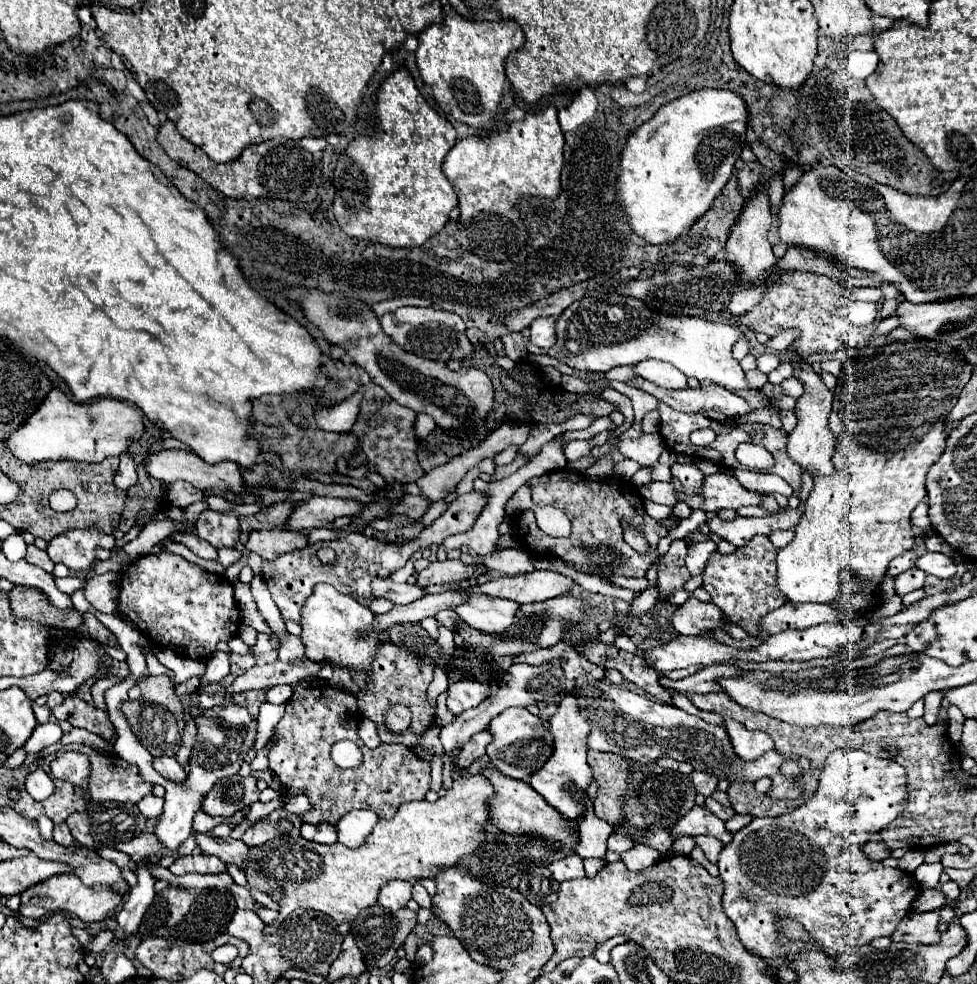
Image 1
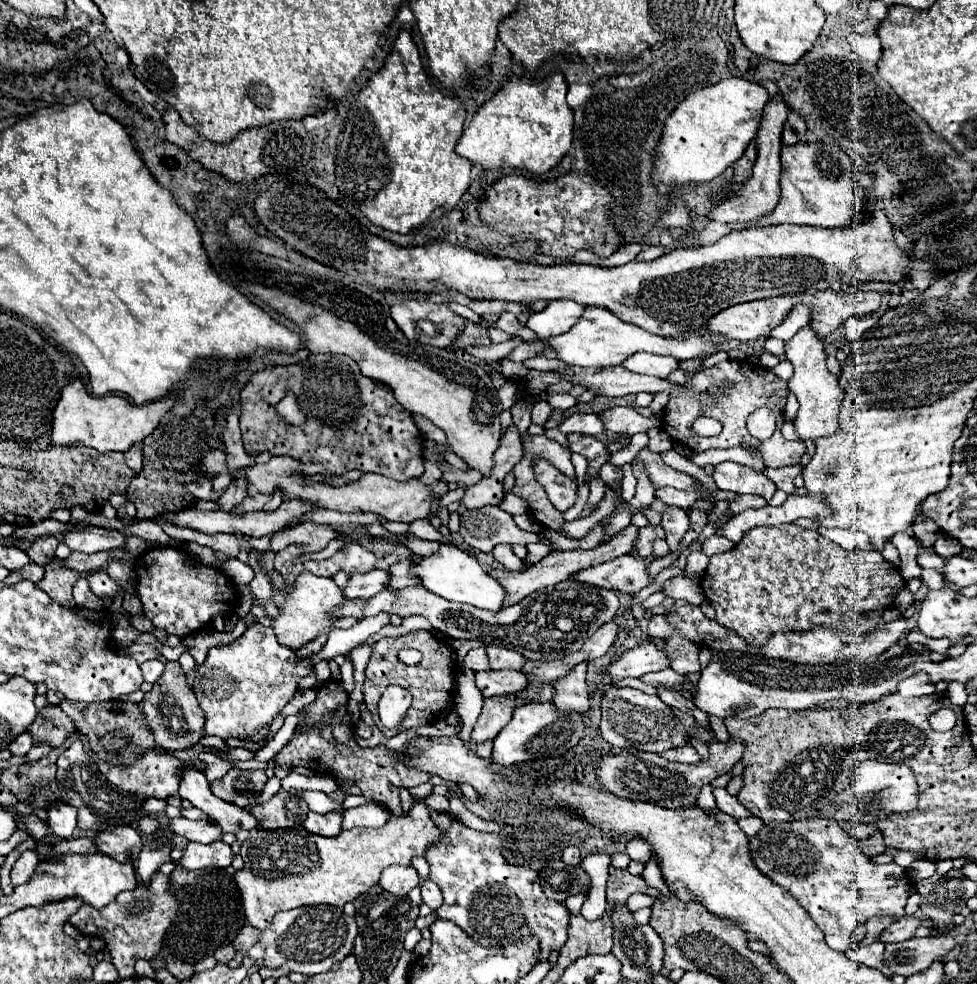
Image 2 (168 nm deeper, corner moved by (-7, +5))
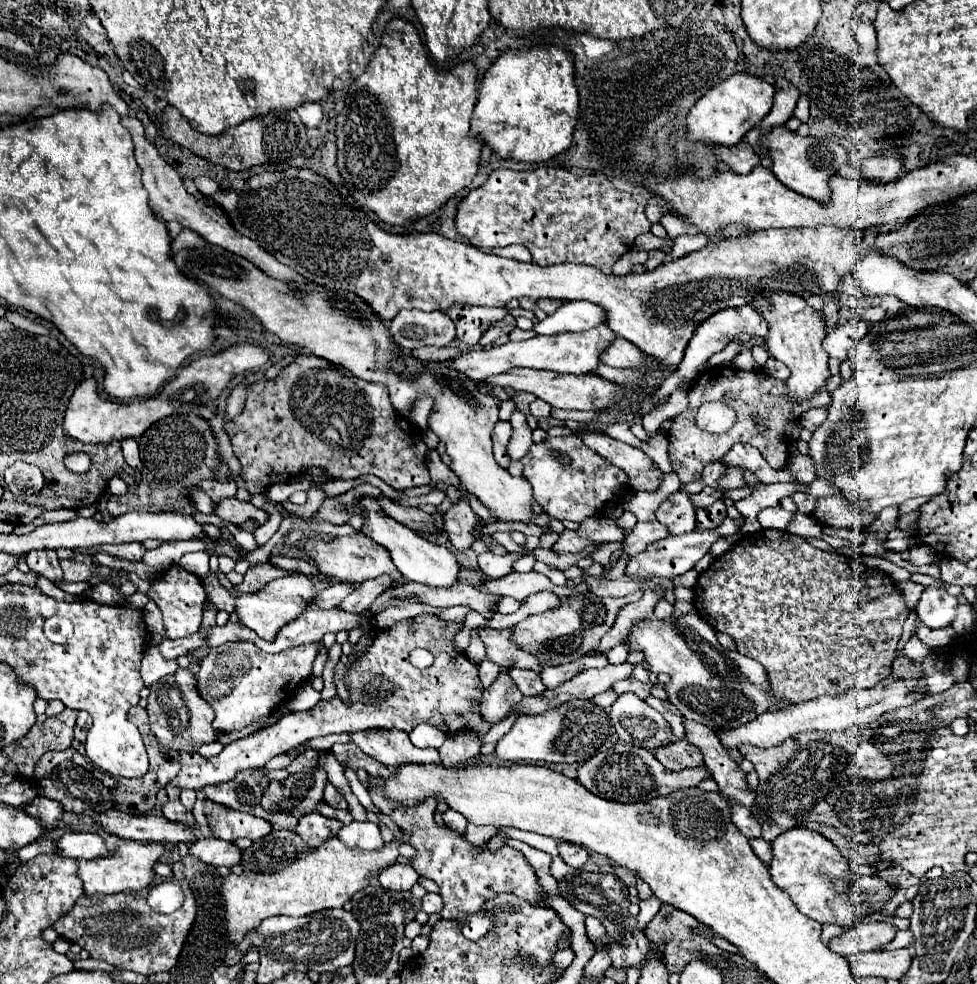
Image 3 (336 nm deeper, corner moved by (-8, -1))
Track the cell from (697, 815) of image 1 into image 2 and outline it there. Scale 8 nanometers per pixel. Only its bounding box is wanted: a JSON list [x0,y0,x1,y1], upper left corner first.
[697,784,717,814]

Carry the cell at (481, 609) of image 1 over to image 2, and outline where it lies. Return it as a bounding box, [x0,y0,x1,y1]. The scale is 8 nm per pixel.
[411,544,505,612]

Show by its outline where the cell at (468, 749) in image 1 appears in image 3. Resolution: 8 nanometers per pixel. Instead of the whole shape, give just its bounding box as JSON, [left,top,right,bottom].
[480,672,522,726]

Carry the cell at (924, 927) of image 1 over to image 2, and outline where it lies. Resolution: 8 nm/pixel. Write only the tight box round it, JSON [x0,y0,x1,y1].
[877,916,919,944]

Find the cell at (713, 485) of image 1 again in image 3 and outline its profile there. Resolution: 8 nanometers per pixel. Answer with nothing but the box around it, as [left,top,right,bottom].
[576,432,664,492]

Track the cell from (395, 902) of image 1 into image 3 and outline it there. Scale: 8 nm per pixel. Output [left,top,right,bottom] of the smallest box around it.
[378,864,418,890]

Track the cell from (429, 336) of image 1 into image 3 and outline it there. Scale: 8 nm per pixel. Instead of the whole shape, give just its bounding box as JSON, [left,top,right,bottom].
[390,310,456,350]

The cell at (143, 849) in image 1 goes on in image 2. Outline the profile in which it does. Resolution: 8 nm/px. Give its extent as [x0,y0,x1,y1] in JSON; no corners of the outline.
[93,826,141,862]

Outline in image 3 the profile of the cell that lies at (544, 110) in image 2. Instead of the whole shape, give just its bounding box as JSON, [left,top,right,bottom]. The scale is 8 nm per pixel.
[472,48,578,162]

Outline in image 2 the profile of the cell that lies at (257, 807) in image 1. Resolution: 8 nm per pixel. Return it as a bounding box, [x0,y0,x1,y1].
[303,792,343,812]

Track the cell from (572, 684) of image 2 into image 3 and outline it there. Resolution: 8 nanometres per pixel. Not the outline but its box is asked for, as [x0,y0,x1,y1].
[542,654,608,690]

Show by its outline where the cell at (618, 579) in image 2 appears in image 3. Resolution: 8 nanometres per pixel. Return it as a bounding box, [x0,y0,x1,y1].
[626,530,718,580]

